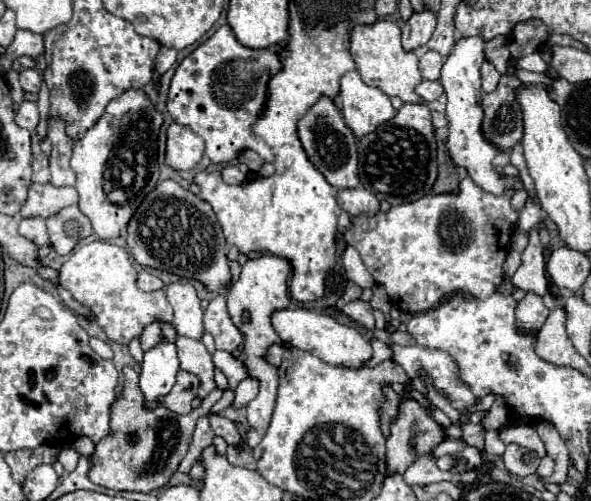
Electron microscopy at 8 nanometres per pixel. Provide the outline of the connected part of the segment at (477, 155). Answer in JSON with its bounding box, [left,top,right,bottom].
[440,38,522,196]

